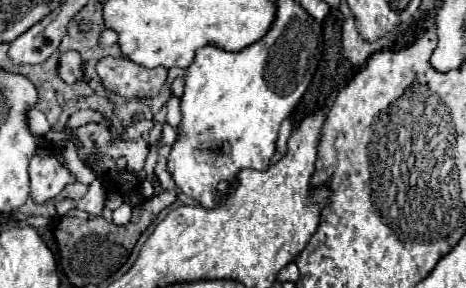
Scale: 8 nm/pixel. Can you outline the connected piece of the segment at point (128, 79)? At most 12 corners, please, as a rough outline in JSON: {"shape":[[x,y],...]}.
{"shape":[[105,57],[97,73],[123,97],[155,97],[167,69]]}

